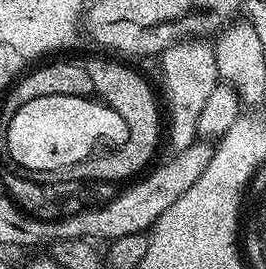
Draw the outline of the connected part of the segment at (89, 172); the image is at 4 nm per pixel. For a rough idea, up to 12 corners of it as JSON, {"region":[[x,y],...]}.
{"region":[[84,59],[92,93],[123,116],[125,152],[64,166],[65,182],[136,179],[163,138],[139,71]]}

